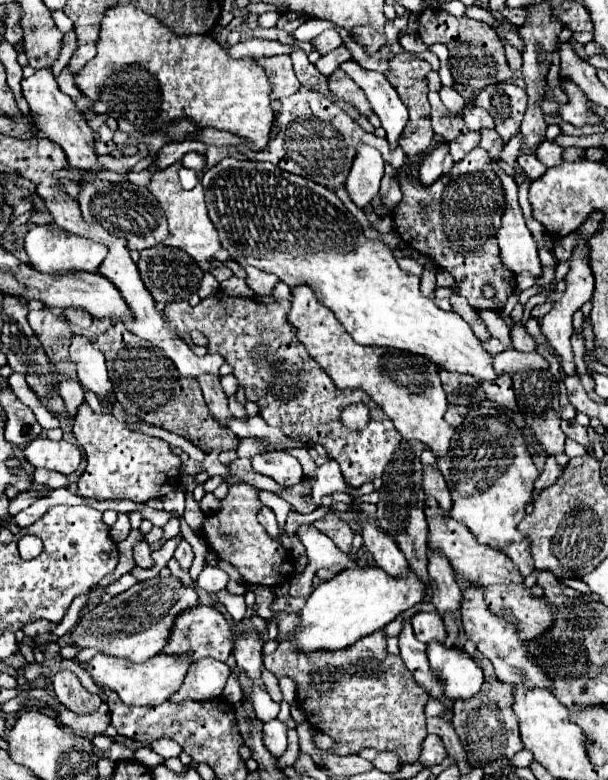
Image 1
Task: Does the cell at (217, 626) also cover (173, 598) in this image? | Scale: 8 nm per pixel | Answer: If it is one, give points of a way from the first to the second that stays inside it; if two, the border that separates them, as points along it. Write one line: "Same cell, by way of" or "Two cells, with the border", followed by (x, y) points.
Two cells, with the border (162, 652), (171, 638), (175, 621), (183, 613), (186, 613), (186, 610), (196, 609), (201, 605)

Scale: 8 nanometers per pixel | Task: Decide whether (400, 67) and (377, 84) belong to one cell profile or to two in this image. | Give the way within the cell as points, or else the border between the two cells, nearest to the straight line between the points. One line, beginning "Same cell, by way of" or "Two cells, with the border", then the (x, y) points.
Two cells, with the border (385, 73), (386, 80), (396, 89), (400, 100), (406, 106), (409, 114), (408, 123), (398, 140), (399, 145)

